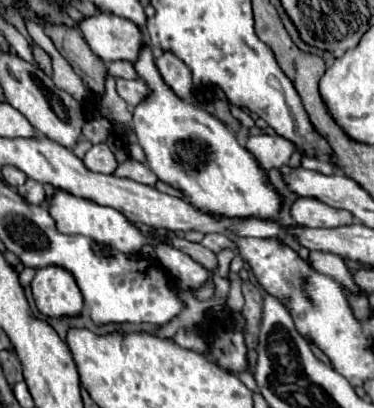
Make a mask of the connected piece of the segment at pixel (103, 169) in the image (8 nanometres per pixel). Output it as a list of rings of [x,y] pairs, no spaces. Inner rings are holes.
[[[99,143],[99,145],[93,145],[87,153],[85,153],[85,159],[83,159],[85,167],[89,167],[91,171],[95,173],[113,173],[117,169],[117,161],[113,157],[113,151],[109,149],[109,145],[105,143]]]

